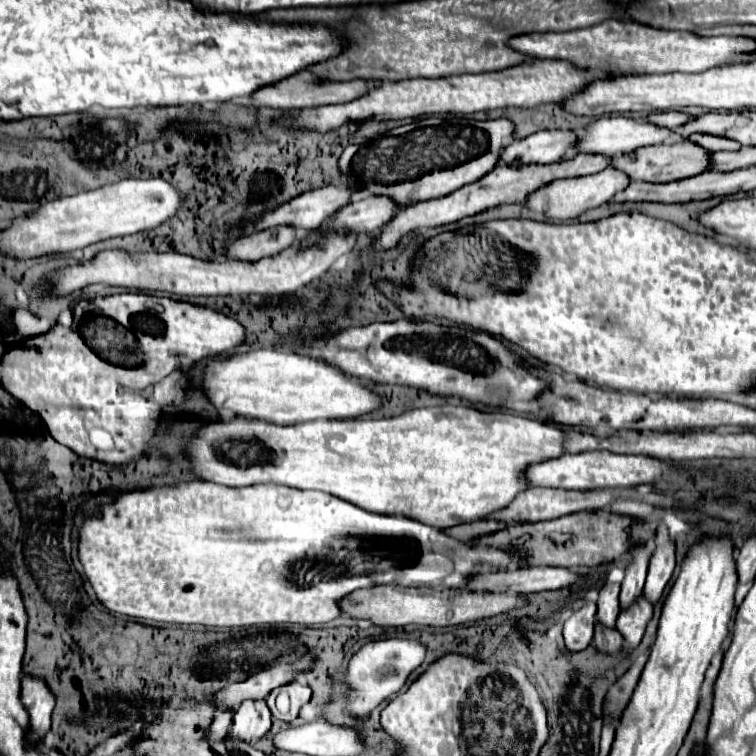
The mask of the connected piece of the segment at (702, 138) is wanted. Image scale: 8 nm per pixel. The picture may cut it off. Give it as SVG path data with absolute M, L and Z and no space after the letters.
M696 133L692 135L692 141L710 149L710 151L736 151L740 147L738 141L728 139L728 137L718 137L718 135L708 135L708 133Z

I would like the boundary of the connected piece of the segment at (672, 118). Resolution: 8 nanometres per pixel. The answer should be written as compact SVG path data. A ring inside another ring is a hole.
M660 111L660 113L652 113L646 117L646 121L660 125L660 127L668 127L668 129L678 129L680 125L684 125L686 121L692 121L694 117L688 113L680 113L680 111Z

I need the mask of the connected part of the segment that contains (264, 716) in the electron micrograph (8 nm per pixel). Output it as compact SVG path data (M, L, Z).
M244 701L234 715L234 723L230 729L230 737L238 737L242 741L260 739L270 731L270 709L266 701Z

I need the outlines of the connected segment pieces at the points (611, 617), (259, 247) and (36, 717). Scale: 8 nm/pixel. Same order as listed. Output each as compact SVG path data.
M606 581L600 589L600 597L598 597L598 613L596 619L598 623L606 625L606 627L614 627L616 617L620 613L620 601L618 601L618 593L620 593L620 583L610 583Z
M266 229L262 233L232 241L228 245L228 257L242 261L258 261L290 247L296 239L296 229Z
M22 677L22 707L30 713L30 745L42 741L50 729L50 715L54 709L54 695L42 679Z

